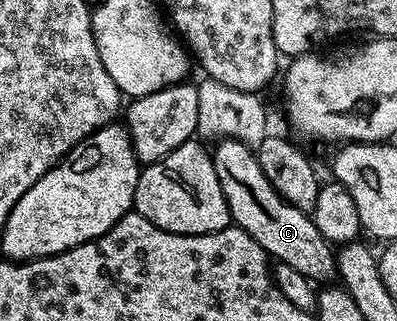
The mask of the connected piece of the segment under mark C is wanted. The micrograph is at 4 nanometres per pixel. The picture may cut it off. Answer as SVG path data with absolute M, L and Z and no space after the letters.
M225 138L214 147L211 159L217 168L217 180L221 180L221 192L225 192L225 204L231 213L231 221L239 226L266 252L268 259L289 264L301 276L316 284L331 284L336 281L339 265L335 259L337 250L317 230L311 214L293 208L265 180L255 150L236 139Z

